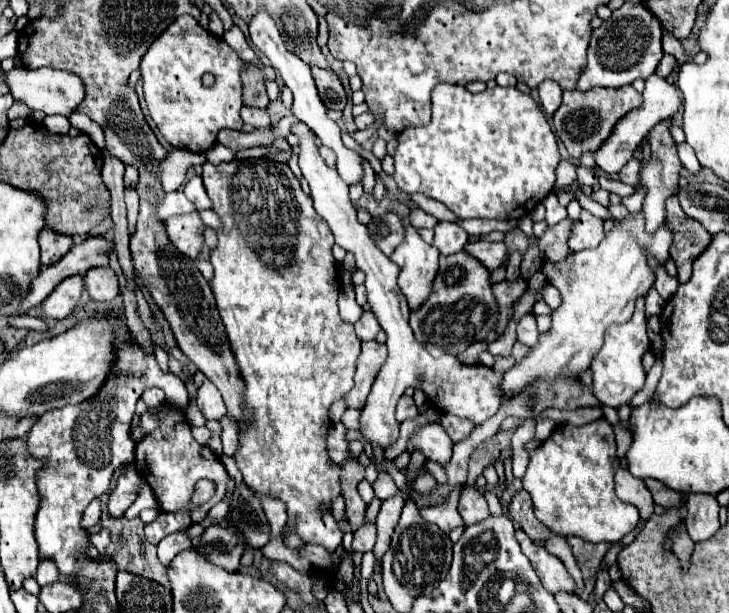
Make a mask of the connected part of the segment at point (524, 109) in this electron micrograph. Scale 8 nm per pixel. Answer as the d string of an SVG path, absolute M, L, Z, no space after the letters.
M440 83L432 95L430 125L408 127L408 131L398 135L398 141L400 143L394 153L396 171L392 175L396 185L404 193L424 193L444 203L460 219L522 219L530 215L534 207L554 189L554 169L562 159L556 137L540 105L530 95L520 93L516 87L498 85L474 95L464 87Z

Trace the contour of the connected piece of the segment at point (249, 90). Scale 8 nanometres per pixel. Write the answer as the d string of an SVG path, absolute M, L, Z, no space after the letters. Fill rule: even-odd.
M250 65L250 69L242 73L242 103L246 107L260 107L260 109L268 107L270 99L266 95L264 77L274 79L274 69L272 67L258 69L256 65Z

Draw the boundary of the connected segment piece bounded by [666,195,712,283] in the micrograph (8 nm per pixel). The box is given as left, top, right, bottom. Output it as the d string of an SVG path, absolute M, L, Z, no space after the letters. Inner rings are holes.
M674 195L666 199L666 213L670 229L674 233L670 257L678 267L678 281L686 283L690 279L694 259L710 245L712 235L702 227L702 223L684 215L684 211L678 205L678 197Z

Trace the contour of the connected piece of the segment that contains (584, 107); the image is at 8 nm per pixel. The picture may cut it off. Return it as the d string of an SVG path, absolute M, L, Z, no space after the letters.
M632 85L620 87L620 89L594 87L586 93L564 91L564 101L552 117L556 135L566 145L566 149L572 157L580 157L584 151L598 149L606 141L606 137L610 135L610 131L618 123L618 119L622 115L626 115L632 107L638 107L638 103L642 103L642 95L636 93Z

